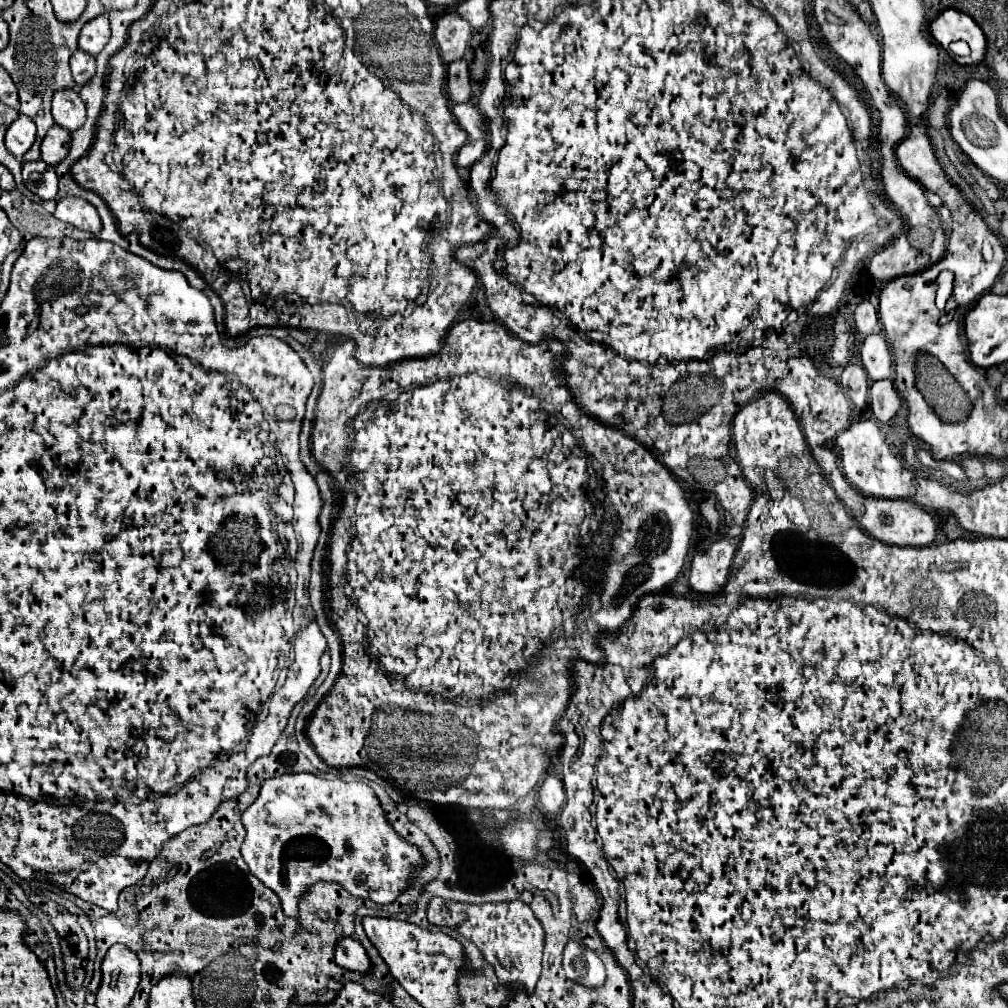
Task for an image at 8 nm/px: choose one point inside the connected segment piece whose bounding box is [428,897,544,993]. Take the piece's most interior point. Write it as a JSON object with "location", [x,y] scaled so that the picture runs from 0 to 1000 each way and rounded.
{"location":[506,931]}

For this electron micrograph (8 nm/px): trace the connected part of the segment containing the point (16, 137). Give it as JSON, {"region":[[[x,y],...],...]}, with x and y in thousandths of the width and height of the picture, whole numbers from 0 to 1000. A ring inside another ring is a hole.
{"region":[[[20,114],[6,130],[6,148],[16,156],[22,158],[22,154],[32,146],[36,140],[36,124],[32,118]]]}

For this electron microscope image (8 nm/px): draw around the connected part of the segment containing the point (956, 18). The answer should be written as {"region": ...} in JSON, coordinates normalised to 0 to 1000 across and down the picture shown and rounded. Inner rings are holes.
{"region":[[[938,9],[935,11],[923,25],[923,33],[925,37],[937,47],[940,49],[940,45],[946,39],[954,39],[962,45],[964,53],[960,57],[950,57],[944,55],[944,59],[952,64],[960,64],[960,66],[968,66],[978,59],[980,53],[980,39],[976,35],[976,31],[968,25],[968,21],[948,9]]]}

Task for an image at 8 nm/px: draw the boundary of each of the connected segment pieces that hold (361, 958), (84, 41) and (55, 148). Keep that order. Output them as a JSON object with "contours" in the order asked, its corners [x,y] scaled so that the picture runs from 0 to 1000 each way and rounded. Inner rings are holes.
{"contours":[[[[345,930],[333,938],[333,955],[345,963],[355,963],[359,967],[365,967],[369,963],[363,941],[353,932]]],[[[95,17],[91,21],[87,21],[79,33],[79,49],[83,49],[83,53],[95,57],[95,53],[99,53],[103,49],[103,45],[107,43],[109,37],[109,25],[107,25],[107,17]]],[[[54,124],[42,144],[40,144],[40,152],[42,152],[42,160],[48,162],[48,164],[56,164],[60,160],[63,160],[67,156],[67,150],[69,150],[69,132],[58,124]]]]}

